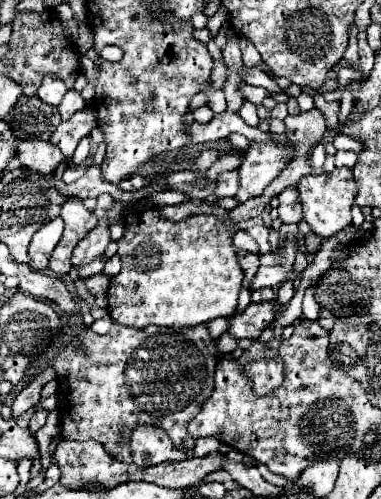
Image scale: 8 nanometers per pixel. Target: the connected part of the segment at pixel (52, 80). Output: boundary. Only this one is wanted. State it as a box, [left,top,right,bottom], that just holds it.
[38,75,68,105]

